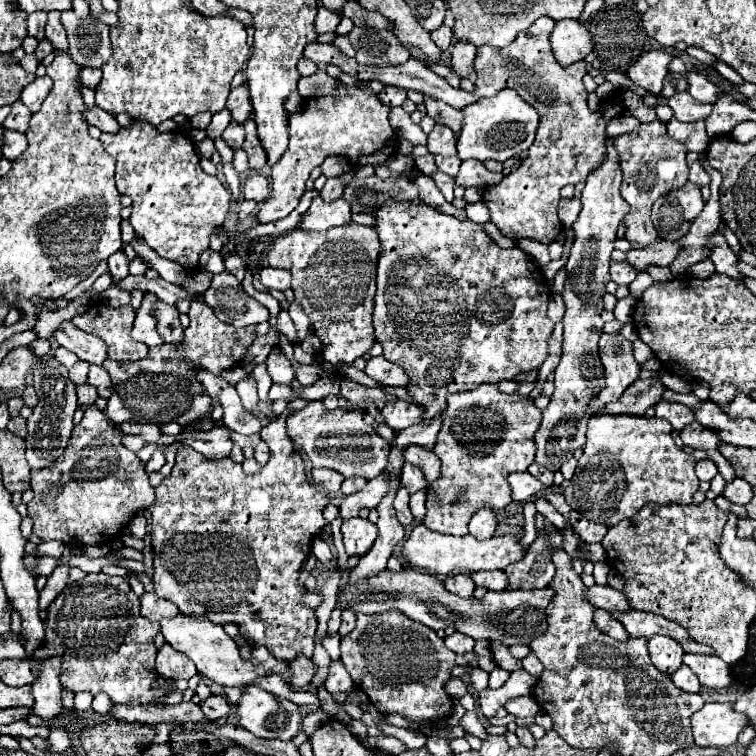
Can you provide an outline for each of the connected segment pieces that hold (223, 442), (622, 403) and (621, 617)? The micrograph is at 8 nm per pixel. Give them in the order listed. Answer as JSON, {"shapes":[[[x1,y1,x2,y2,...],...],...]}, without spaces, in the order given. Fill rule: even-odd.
{"shapes":[[[215,426,209,432,195,432,195,434,179,434,179,436,161,434,157,440,157,446,161,446,163,450,167,450,171,444,191,446,195,452,201,452,203,456,207,456,211,460,227,458,233,448,233,440,231,440,227,428,221,428,221,426]],[[657,378,635,380,635,382,623,392,623,396,621,396,617,402,607,404,607,408,605,408,603,412,643,416,647,408,655,406,655,402,661,400,663,390,665,390,665,386,663,386]],[[631,610,631,612,611,612,617,616,617,620,625,626,625,630,629,632,629,636,637,638,637,636,643,636,643,638,651,638,655,634,663,634,663,636,669,636,673,640,685,640,689,638,687,632,671,622,671,620,665,620,663,616,657,616,657,614,649,614,649,612,639,612,639,610]]]}

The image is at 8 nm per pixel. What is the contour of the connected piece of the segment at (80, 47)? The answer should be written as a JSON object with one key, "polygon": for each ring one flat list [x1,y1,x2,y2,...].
{"polygon":[[73,10,61,14,61,22,67,24,71,20,71,36,69,36,69,54,79,66,101,68,109,56,109,26,101,20,95,20,91,14,87,18,79,18]]}

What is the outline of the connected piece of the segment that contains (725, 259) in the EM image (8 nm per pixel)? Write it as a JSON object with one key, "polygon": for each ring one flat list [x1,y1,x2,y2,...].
{"polygon":[[715,232,715,234,711,234,709,240,713,244,713,248,711,248,711,260,713,260,715,268,717,268,717,272,719,274,727,274,727,276,743,282,745,276,737,270,737,266,735,266,737,264,737,256,729,248,725,236,721,232]]}

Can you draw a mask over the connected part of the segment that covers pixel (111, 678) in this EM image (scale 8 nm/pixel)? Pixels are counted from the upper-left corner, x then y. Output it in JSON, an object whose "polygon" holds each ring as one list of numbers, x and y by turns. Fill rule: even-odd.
{"polygon":[[87,574,83,580,67,584,47,608,45,632,47,644,37,654,39,658,61,656,61,686,71,692,107,692,117,704,143,704,163,702,171,694,167,688,175,686,175,680,167,680,155,672,157,648,153,638,159,632,159,624,141,616,139,596,131,590,127,578],[159,680,165,680,167,688,161,688]]}

